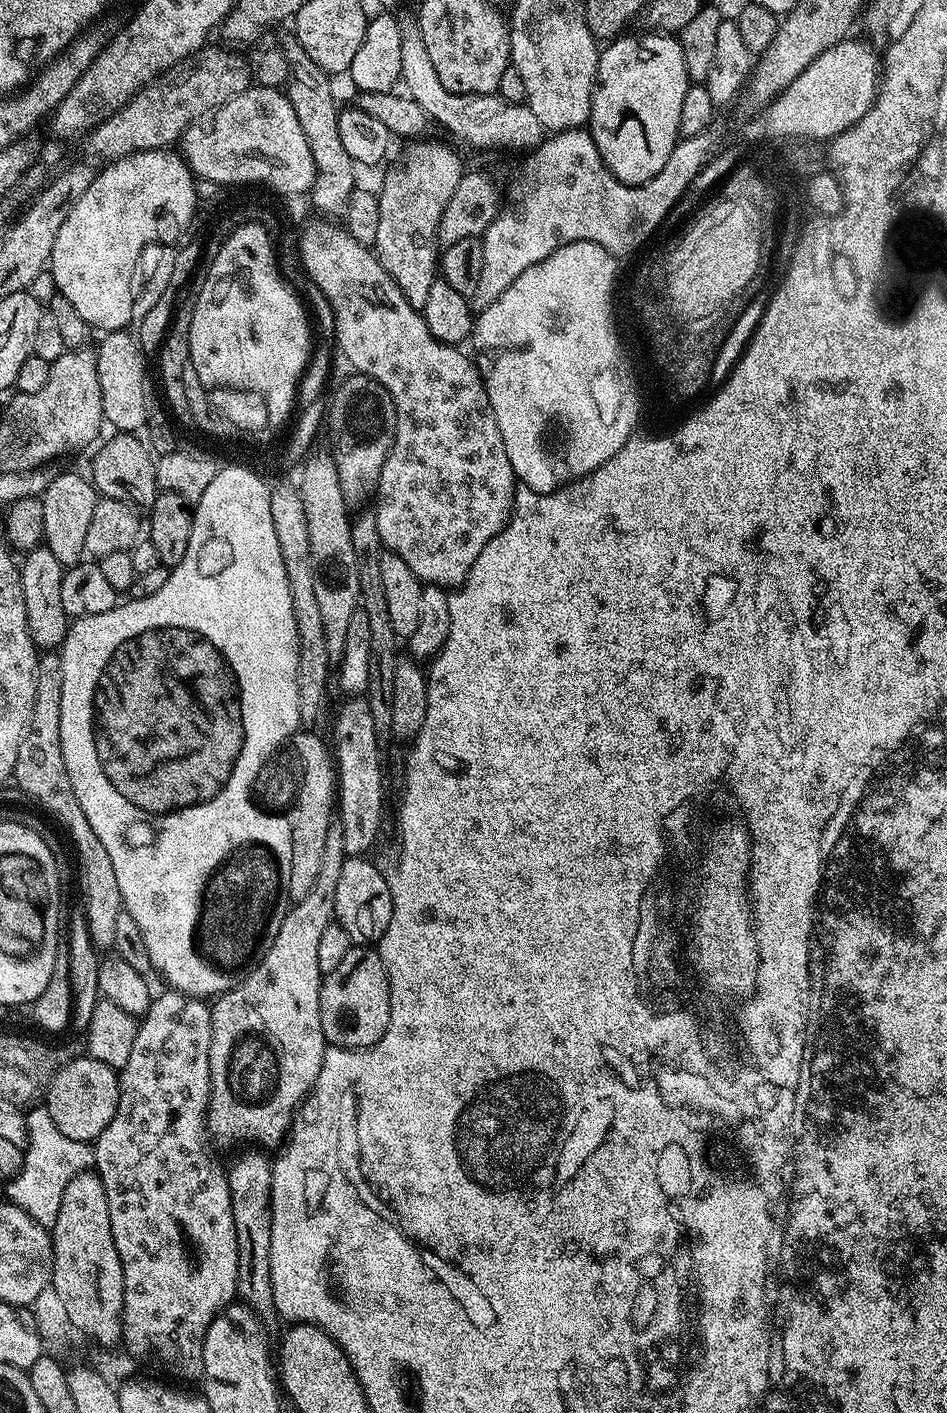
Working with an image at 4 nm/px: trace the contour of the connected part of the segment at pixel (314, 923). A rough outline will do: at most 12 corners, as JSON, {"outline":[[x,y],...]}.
{"outline":[[343,826],[260,965],[211,1001],[206,1128],[283,1141],[326,1051]]}

